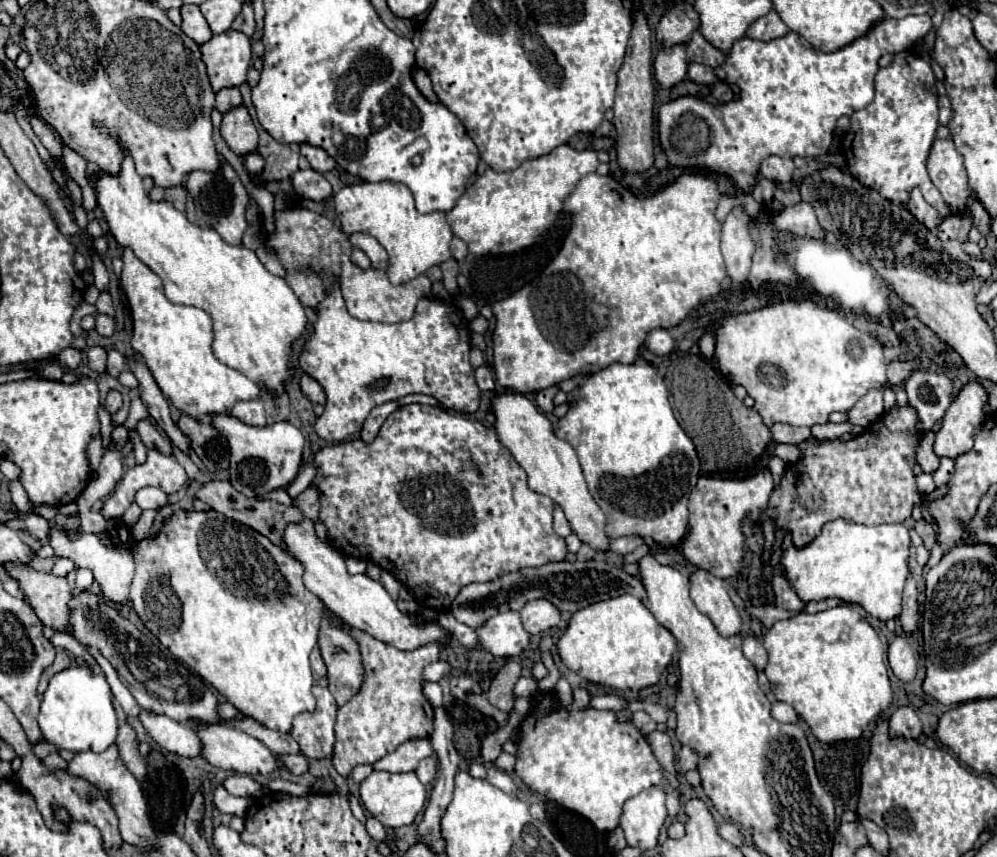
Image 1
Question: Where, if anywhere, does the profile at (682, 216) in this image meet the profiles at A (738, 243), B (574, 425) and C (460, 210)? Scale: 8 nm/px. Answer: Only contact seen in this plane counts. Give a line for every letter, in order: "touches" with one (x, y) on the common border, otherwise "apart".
A: touches (720, 249)
B: touches (610, 364)
C: touches (573, 188)

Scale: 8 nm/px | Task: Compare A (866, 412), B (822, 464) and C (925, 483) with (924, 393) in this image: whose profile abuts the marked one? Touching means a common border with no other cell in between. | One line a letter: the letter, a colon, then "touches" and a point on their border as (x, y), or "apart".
A: apart
B: touches (916, 418)
C: apart

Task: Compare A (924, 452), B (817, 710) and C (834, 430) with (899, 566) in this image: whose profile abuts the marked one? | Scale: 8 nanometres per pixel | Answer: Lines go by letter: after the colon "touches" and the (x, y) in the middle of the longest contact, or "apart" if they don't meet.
A: apart
B: touches (850, 605)
C: apart

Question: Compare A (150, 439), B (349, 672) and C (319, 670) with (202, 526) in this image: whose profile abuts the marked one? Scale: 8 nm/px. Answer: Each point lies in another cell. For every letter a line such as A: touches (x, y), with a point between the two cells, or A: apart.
A: apart
B: touches (318, 633)
C: touches (310, 665)

